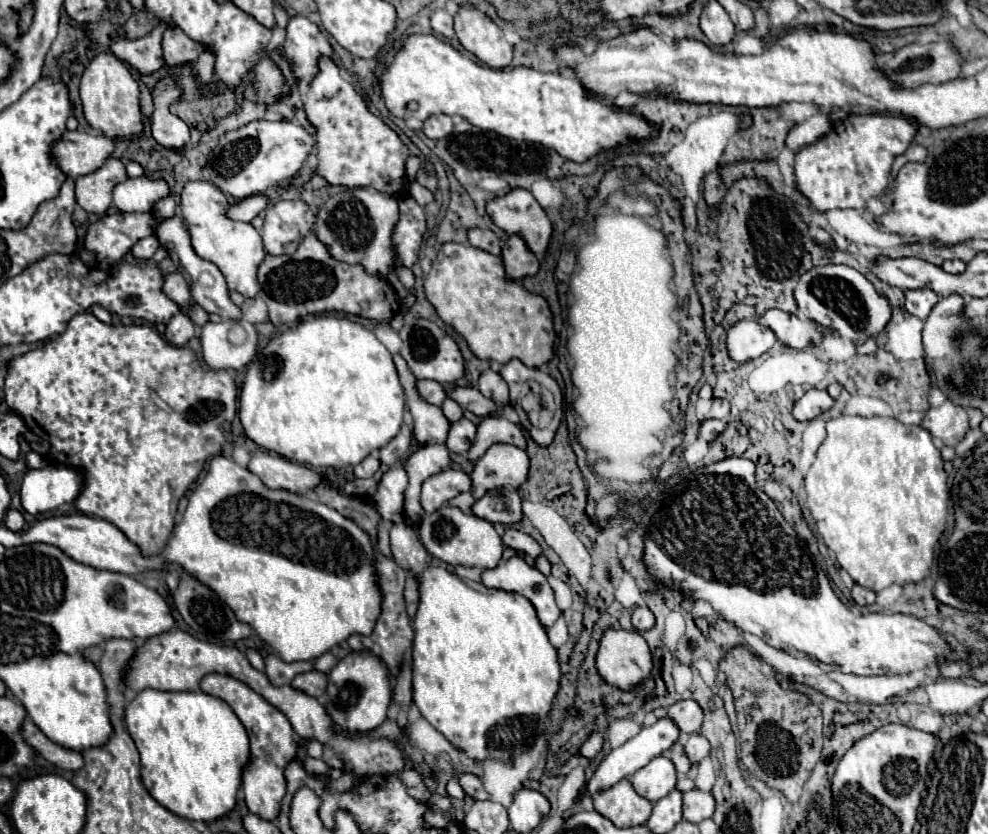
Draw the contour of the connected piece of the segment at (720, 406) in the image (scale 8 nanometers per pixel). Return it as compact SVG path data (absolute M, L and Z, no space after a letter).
M712 399L712 409L708 413L708 419L728 421L728 417L730 417L730 403L724 399Z

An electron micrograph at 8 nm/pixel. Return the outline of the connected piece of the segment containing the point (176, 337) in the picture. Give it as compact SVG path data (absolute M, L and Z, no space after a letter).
M178 313L178 315L174 315L174 319L168 321L164 337L170 343L182 347L182 345L186 345L190 341L190 337L194 337L194 323L184 313Z

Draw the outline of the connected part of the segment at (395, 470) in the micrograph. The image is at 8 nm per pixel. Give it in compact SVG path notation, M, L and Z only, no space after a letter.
M402 457L394 467L390 467L378 485L378 493L374 495L376 509L386 521L404 521L404 491L408 487L408 475L404 471L404 463L408 457Z

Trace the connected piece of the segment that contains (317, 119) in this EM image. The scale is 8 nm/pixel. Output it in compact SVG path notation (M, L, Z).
M330 57L318 59L318 73L310 81L304 107L310 123L316 127L318 175L330 185L374 187L396 199L408 195L404 175L404 163L410 157L408 147L382 119L368 111L364 99L342 77L342 69Z

